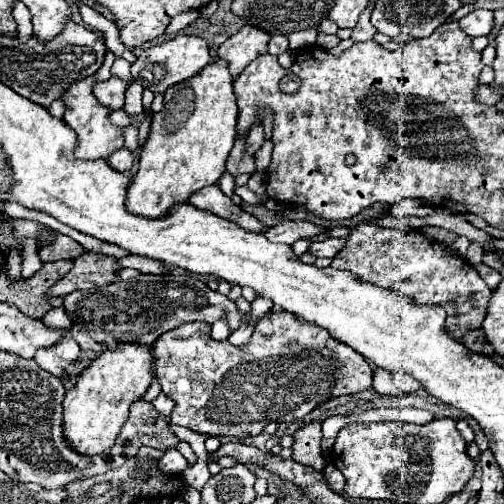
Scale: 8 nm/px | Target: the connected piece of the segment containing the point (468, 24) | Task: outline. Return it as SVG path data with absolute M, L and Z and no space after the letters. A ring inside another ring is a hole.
M472 10L468 16L464 16L460 20L462 30L472 38L474 36L488 36L492 24L494 24L494 18L492 18L490 10Z

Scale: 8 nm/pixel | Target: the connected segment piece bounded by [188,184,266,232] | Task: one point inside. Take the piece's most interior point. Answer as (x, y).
(212, 199)

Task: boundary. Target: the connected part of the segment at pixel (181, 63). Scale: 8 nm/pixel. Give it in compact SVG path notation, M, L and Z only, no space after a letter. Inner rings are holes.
M178 34L168 42L142 50L138 60L132 64L132 76L142 88L148 88L152 92L166 92L166 88L198 74L210 60L210 48L204 38L194 34Z

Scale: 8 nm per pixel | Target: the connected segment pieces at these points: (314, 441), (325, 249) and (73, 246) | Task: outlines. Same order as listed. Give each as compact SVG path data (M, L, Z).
M308 424L304 428L300 428L294 434L294 446L292 446L292 458L300 464L312 466L314 470L322 472L324 470L324 458L322 458L322 450L320 450L320 424Z
M324 238L324 240L316 240L310 246L310 252L314 256L328 256L334 258L338 254L338 250L342 250L346 246L346 238Z
M46 234L46 238L42 238L42 248L38 250L38 256L42 258L42 262L56 262L56 260L62 260L62 258L76 258L80 254L84 254L84 248L64 236L64 234L58 234L56 238L50 238L50 234Z

